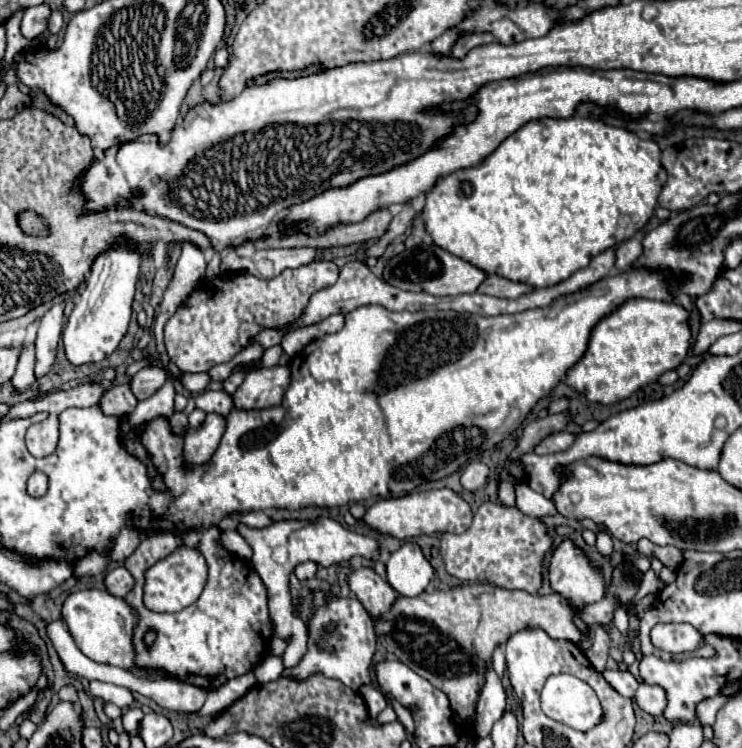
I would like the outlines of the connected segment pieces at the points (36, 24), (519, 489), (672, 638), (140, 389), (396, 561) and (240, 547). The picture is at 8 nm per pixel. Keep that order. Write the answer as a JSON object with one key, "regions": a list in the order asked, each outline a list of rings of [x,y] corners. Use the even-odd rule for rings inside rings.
{"regions":[[[[46,3],[36,5],[36,7],[28,7],[24,11],[22,25],[20,25],[22,35],[26,39],[38,39],[42,33],[46,33],[48,19],[50,19],[50,7]]],[[[526,483],[516,485],[516,507],[530,515],[530,517],[542,517],[542,515],[556,515],[552,505],[546,505],[546,497],[532,491]]],[[[660,623],[652,629],[652,643],[670,653],[694,651],[702,645],[702,641],[708,643],[706,637],[700,637],[700,633],[686,623],[668,623],[668,625]]],[[[146,367],[146,369],[140,369],[134,377],[130,377],[128,381],[128,387],[132,391],[132,395],[138,399],[138,401],[144,401],[148,399],[150,395],[154,395],[166,381],[166,371],[164,369],[156,369],[156,367]]],[[[414,543],[402,545],[390,555],[390,561],[386,563],[386,581],[402,597],[420,595],[428,587],[432,577],[434,571],[430,563]]],[[[222,531],[220,533],[220,543],[226,551],[230,551],[232,555],[236,555],[240,559],[248,561],[252,557],[252,551],[250,551],[248,543],[244,541],[244,537],[238,531]]]]}

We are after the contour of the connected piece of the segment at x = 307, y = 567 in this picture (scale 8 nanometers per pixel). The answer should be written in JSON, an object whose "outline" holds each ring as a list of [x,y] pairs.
{"outline":[[[306,561],[306,563],[300,563],[294,573],[298,579],[312,579],[316,575],[316,569],[318,569],[318,565],[314,561]]]}

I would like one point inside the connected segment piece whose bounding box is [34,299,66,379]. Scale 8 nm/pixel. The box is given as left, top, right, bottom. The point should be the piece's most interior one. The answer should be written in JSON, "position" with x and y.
{"position":[48,338]}

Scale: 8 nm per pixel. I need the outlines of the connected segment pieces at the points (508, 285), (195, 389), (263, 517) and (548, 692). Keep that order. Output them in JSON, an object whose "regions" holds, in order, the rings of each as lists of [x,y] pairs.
{"regions":[[[[490,275],[478,289],[478,293],[486,293],[492,297],[500,297],[500,299],[504,299],[504,297],[518,299],[530,291],[534,291],[534,287],[530,287],[526,283],[516,283],[516,281],[498,277],[498,275]]],[[[184,373],[182,379],[180,379],[180,383],[182,383],[188,391],[192,391],[192,393],[200,393],[202,389],[208,387],[210,379],[208,379],[206,373]]],[[[246,511],[246,513],[234,513],[234,515],[230,515],[230,517],[234,517],[236,521],[240,521],[240,523],[244,523],[244,525],[248,525],[248,527],[254,527],[254,529],[262,529],[262,527],[266,527],[266,525],[270,525],[272,523],[272,519],[264,513],[264,511]]],[[[554,675],[542,689],[542,711],[576,731],[590,731],[604,719],[594,689],[574,675]]]]}

